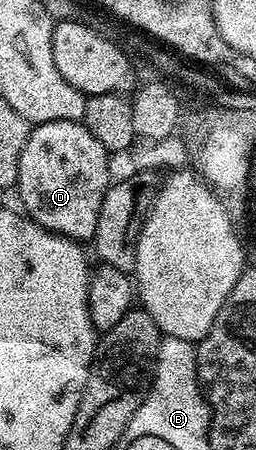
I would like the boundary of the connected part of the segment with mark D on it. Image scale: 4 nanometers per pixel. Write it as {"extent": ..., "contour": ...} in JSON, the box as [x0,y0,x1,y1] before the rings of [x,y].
{"extent":[17,122,113,240],"contour":[[[41,122],[32,129],[29,140],[21,152],[21,164],[19,165],[19,181],[17,191],[23,201],[22,209],[26,217],[32,218],[38,226],[53,231],[66,238],[76,240],[94,239],[97,228],[97,216],[101,212],[101,200],[105,200],[105,192],[110,188],[113,181],[111,175],[111,162],[109,152],[89,132],[82,122]]]}

